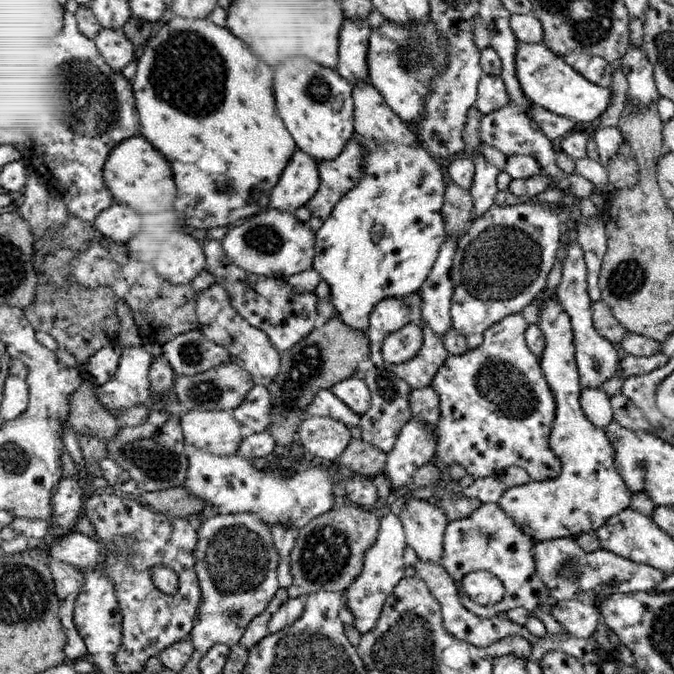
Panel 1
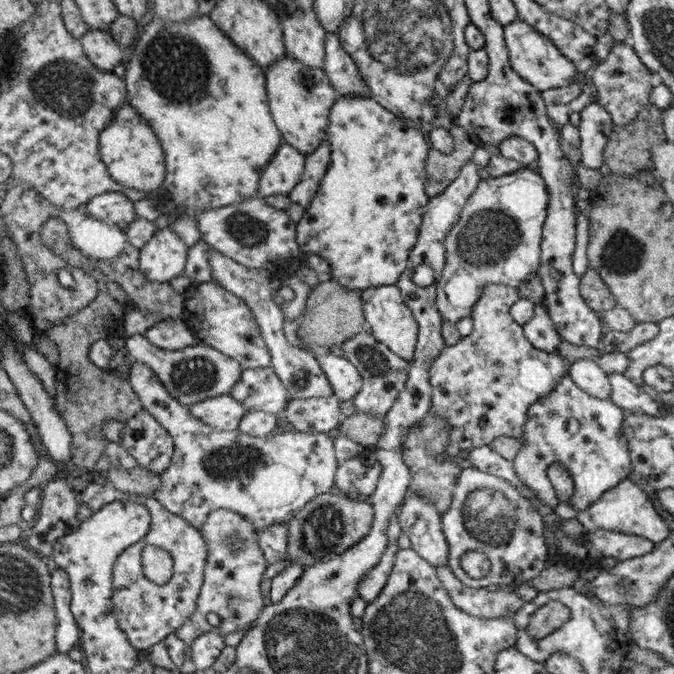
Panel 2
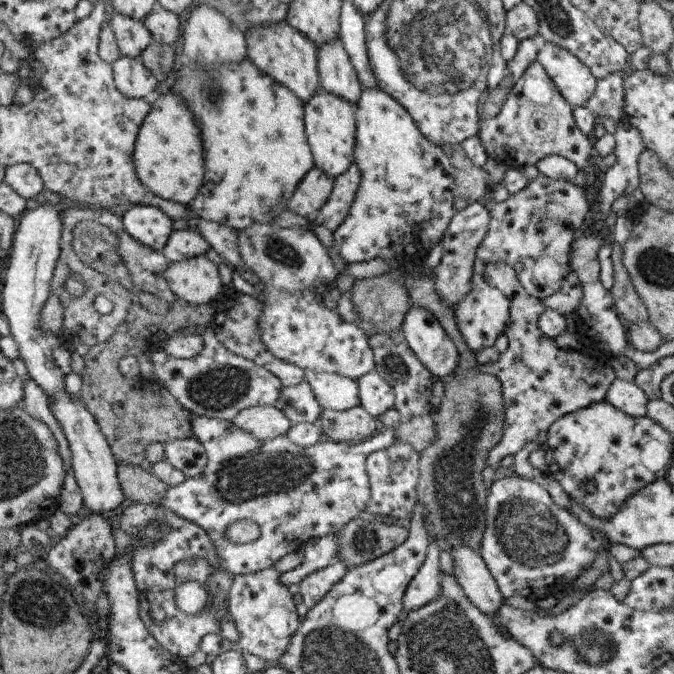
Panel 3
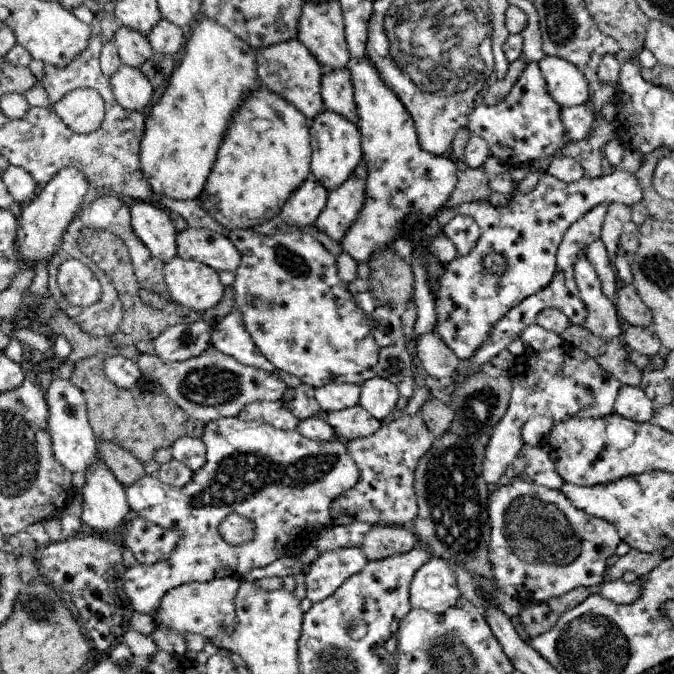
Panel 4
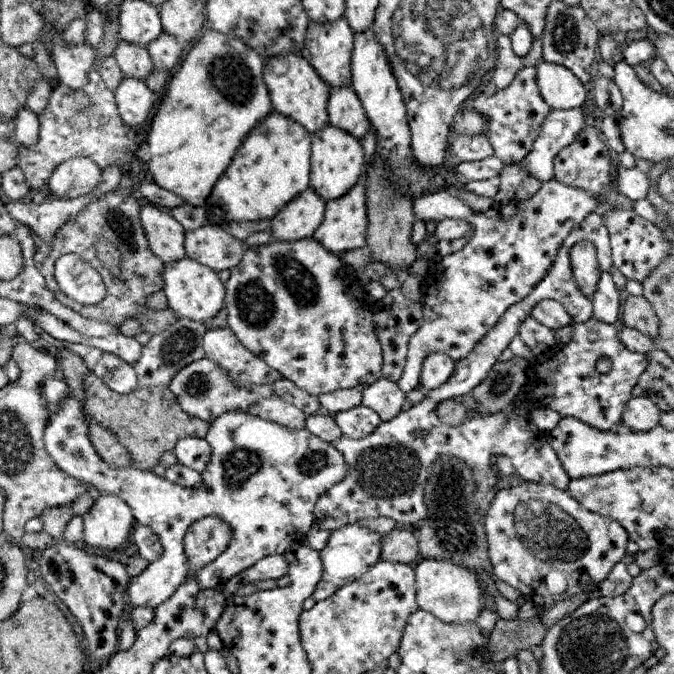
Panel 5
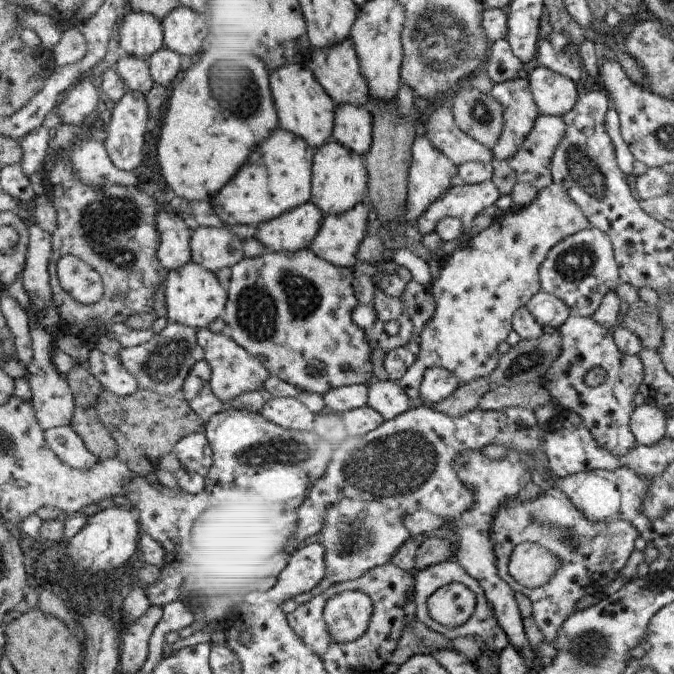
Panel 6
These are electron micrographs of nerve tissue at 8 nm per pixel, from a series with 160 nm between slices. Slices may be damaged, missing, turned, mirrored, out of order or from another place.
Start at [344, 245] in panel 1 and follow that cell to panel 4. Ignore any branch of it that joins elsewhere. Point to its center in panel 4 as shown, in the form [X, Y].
[406, 185]

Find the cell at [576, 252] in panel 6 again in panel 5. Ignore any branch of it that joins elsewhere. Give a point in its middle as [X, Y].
[388, 471]

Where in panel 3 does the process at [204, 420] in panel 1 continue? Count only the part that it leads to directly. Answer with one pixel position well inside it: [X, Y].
[265, 423]

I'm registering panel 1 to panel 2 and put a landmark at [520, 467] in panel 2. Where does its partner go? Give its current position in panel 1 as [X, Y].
[527, 492]

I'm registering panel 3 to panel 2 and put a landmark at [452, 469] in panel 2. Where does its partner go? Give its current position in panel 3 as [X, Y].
[484, 482]

